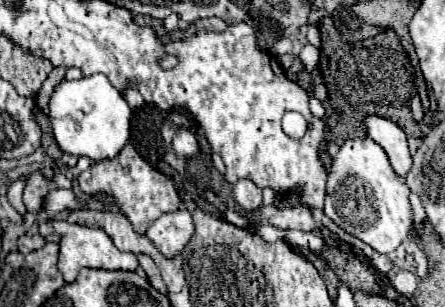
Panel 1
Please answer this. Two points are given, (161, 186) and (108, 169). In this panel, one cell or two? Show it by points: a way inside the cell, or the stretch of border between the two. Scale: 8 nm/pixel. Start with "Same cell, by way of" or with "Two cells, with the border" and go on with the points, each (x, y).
Same cell, by way of (135, 185)

